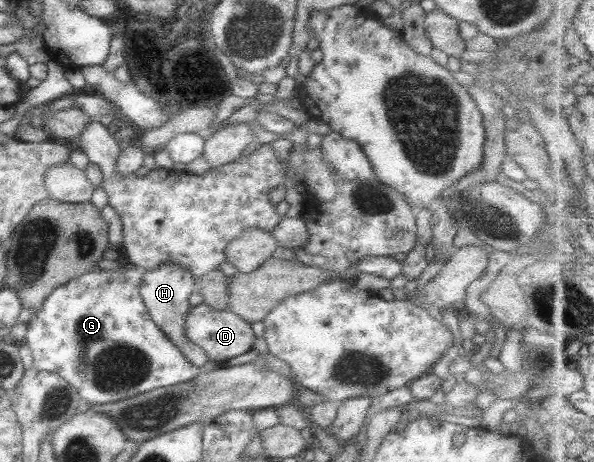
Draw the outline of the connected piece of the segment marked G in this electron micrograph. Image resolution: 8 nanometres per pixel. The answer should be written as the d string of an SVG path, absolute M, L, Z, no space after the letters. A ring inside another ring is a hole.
M117 260L117 262L123 266L121 270L117 270L116 272L107 272L103 270L89 272L76 277L75 279L70 279L67 283L52 289L51 293L44 298L39 311L26 322L26 333L23 341L21 341L29 348L33 368L55 373L56 376L64 379L78 393L81 401L90 403L91 405L111 403L127 399L128 397L144 394L153 389L183 383L193 379L201 370L198 367L191 365L189 361L183 357L183 354L177 349L177 347L171 343L171 340L155 325L155 322L151 321L139 295L141 276L143 275L144 269L131 266L124 260Z

